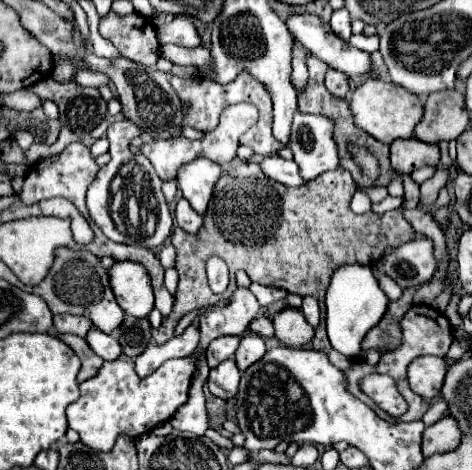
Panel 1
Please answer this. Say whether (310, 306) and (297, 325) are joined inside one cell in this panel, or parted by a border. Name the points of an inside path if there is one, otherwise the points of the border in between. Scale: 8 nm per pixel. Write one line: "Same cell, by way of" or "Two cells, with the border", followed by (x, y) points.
Two cells, with the border (301, 309), (301, 311), (304, 313), (307, 322), (315, 329)

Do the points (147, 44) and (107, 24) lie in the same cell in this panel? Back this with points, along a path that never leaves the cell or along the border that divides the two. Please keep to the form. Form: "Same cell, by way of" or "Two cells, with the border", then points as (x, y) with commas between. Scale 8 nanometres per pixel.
Same cell, by way of (126, 41)

